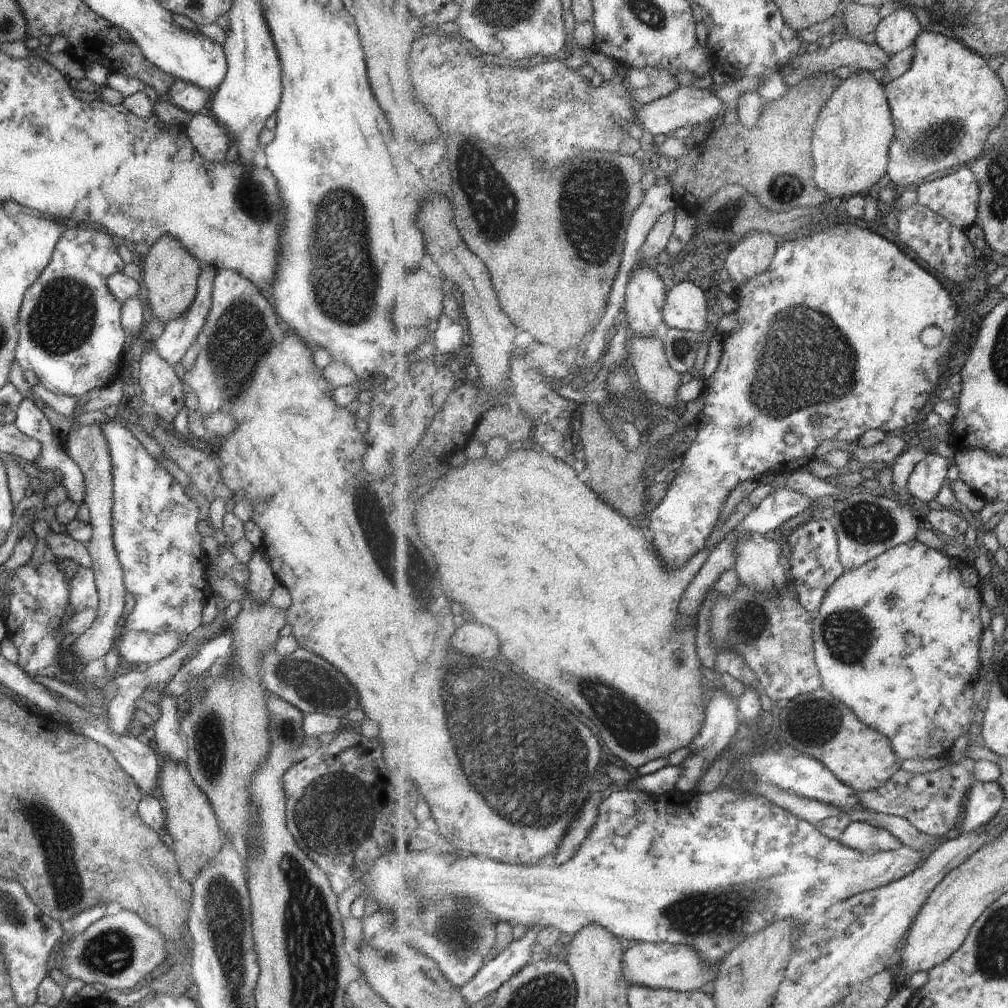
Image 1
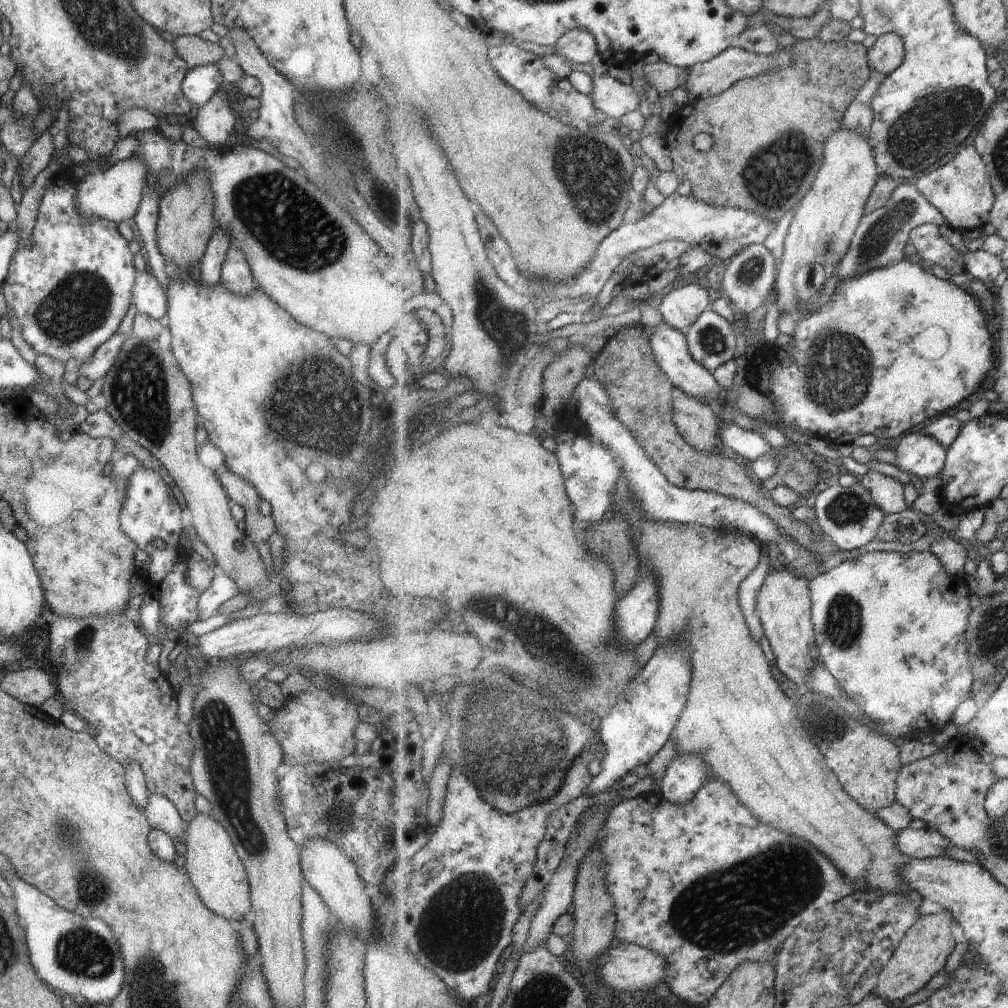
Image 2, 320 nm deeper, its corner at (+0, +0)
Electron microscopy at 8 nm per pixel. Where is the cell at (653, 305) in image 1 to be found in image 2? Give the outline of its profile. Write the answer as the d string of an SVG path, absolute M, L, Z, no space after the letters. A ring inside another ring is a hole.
M664 322L663 325L654 328L650 343L655 353L655 360L663 369L663 372L669 377L675 388L681 389L689 396L701 399L703 402L706 402L709 398L716 400L717 392L723 387L717 382L713 373L706 366L699 364L693 358L685 334L682 334L676 328Z

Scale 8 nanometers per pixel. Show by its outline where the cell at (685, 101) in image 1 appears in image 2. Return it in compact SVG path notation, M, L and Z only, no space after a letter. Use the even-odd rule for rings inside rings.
M607 72L594 76L593 89L590 97L594 102L595 108L605 113L607 117L621 118L621 116L630 113L631 110L637 110L641 97L633 90L633 86L623 84L608 74Z

